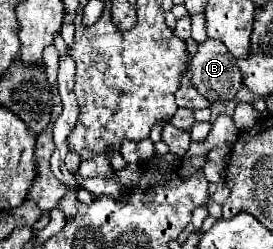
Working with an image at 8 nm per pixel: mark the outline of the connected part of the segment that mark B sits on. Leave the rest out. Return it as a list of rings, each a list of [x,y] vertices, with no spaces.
[[[205,39],[199,43],[187,69],[187,77],[209,101],[227,101],[235,97],[243,85],[237,59],[217,39]]]

